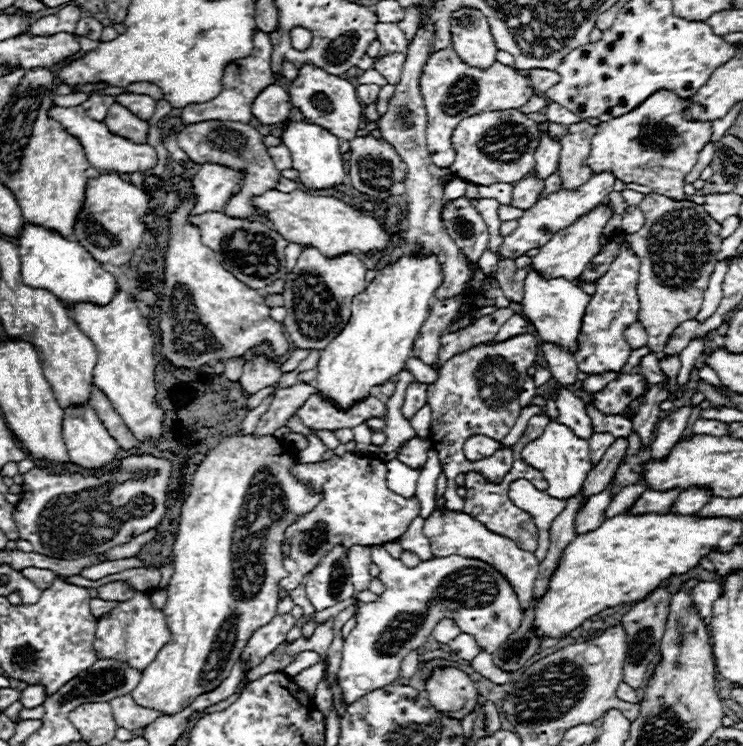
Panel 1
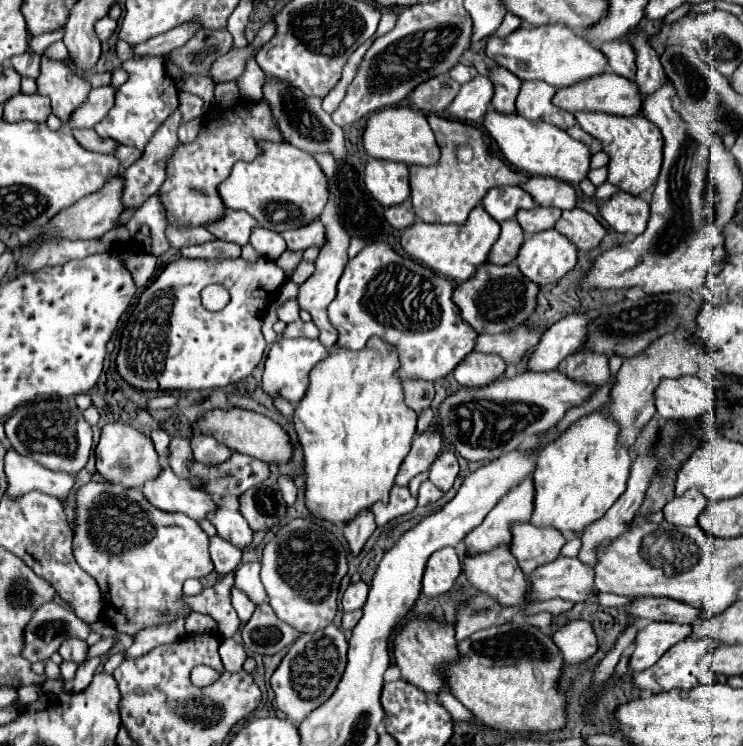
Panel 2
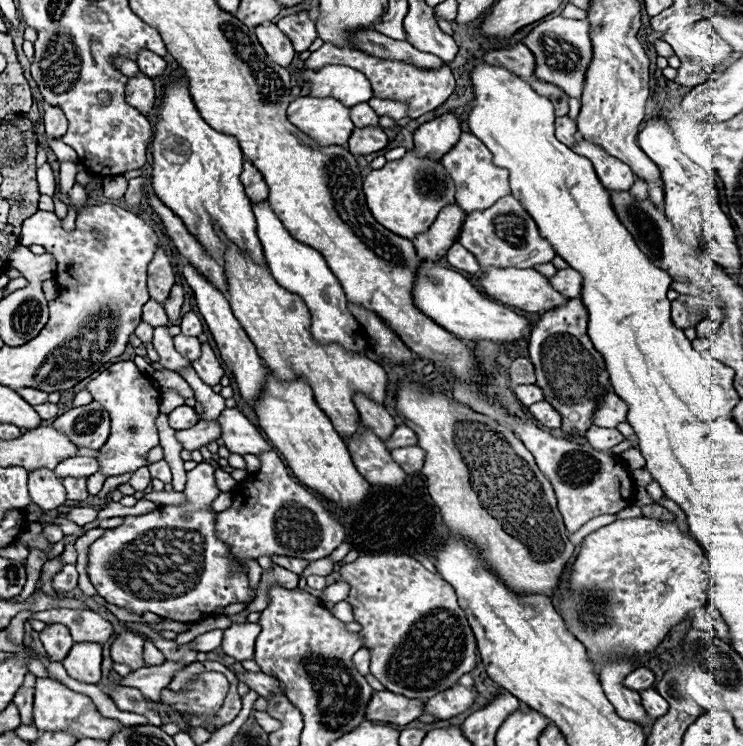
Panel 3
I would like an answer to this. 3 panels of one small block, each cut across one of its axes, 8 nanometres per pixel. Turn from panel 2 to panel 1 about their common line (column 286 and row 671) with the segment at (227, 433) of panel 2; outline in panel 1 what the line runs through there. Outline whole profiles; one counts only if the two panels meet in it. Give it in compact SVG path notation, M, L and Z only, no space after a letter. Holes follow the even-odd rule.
M434 668L426 682L428 702L446 716L464 718L478 702L478 690L468 674L456 668Z

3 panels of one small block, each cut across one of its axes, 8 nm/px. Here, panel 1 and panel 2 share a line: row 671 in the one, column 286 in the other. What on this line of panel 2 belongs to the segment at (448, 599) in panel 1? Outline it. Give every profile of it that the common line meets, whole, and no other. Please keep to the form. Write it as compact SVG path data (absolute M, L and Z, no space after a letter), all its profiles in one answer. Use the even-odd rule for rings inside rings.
M294 338L294 340L278 340L272 344L268 358L266 358L266 366L264 366L264 374L262 374L262 390L264 394L274 400L274 398L284 398L292 404L300 402L306 394L308 388L308 374L310 370L322 362L328 356L328 348L322 348L320 340L308 340L308 338Z

